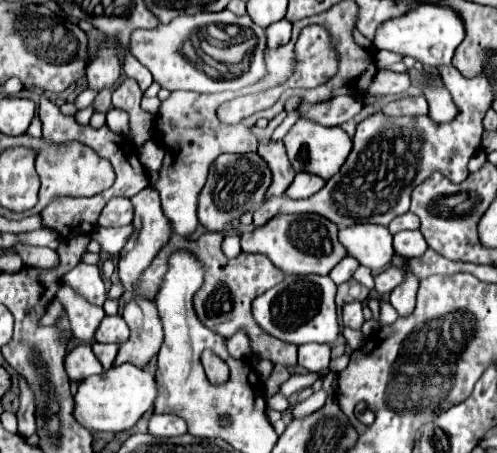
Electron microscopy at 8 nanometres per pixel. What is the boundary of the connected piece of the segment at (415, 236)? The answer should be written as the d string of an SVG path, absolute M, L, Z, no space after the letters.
M402 231L394 235L394 249L396 255L410 259L410 257L420 257L428 249L428 245L420 231Z

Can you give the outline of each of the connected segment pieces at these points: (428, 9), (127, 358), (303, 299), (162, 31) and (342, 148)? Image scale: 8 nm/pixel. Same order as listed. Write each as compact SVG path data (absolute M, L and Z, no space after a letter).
M424 3L402 17L382 23L376 33L374 45L394 53L410 55L416 61L420 61L424 67L438 67L438 65L448 65L452 61L456 47L464 41L464 35L466 35L464 19L456 9Z
M138 295L124 305L122 319L128 323L132 335L120 345L114 365L134 363L136 367L144 367L158 353L164 337L156 305L154 301Z
M286 275L282 283L278 283L268 293L254 299L252 313L254 319L260 323L260 327L280 341L294 345L304 345L304 343L332 345L340 335L334 295L336 295L336 285L330 277Z
M228 9L216 13L216 15L180 15L180 19L172 19L172 23L168 25L158 25L156 29L136 29L132 33L132 43L130 43L130 53L144 65L150 69L150 73L154 75L154 81L160 83L160 87L168 89L168 91L176 91L176 89L186 89L186 91L196 91L196 93L218 93L218 91L236 91L236 89L242 89L242 87L248 87L252 85L252 81L256 79L248 79L248 81L224 81L224 79L212 79L208 77L204 71L196 69L184 55L182 55L182 45L190 39L190 35L196 31L196 27L202 27L202 25L210 25L210 23L220 23L220 25L228 25L228 23L236 23L236 25L244 25L244 27L250 27L254 29L254 33L262 39L260 41L260 47L266 49L264 45L264 29L260 29L258 25L252 23L252 19L248 15L244 17L238 17L234 13L230 13Z
M296 121L294 127L286 133L286 137L282 141L286 145L288 159L290 159L292 169L296 173L304 171L304 173L318 175L322 179L330 179L332 175L336 175L340 171L340 167L344 165L350 149L352 149L352 139L346 135L344 129L322 127L322 125L312 123L312 121Z

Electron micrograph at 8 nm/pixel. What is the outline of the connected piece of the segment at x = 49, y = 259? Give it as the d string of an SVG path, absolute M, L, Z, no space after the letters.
M16 245L22 261L30 267L42 267L42 269L52 269L58 263L58 255L52 249L38 249L38 247L26 247L26 245Z

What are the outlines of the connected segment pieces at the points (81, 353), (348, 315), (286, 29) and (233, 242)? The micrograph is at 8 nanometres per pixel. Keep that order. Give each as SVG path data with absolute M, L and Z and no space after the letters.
M90 345L74 347L70 351L70 355L66 357L66 373L72 381L84 381L86 377L102 373L102 371L104 371L104 367L102 367L102 363L98 363Z
M348 303L342 307L342 321L346 327L352 327L352 329L360 329L362 323L364 323L364 317L362 317L362 303Z
M286 19L272 23L266 29L266 37L268 37L268 47L280 47L286 45L290 41L290 33L292 33L292 23L288 23Z
M236 233L232 235L226 235L224 237L224 243L222 243L222 251L228 255L228 257L236 257L242 249L240 249L240 237Z

